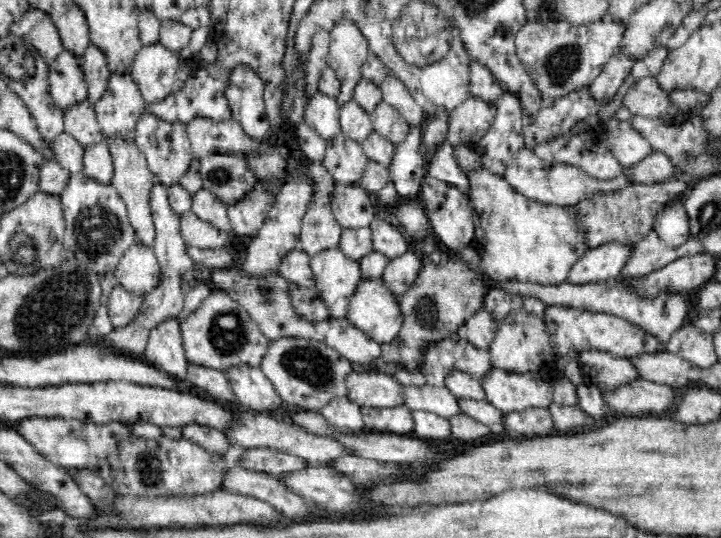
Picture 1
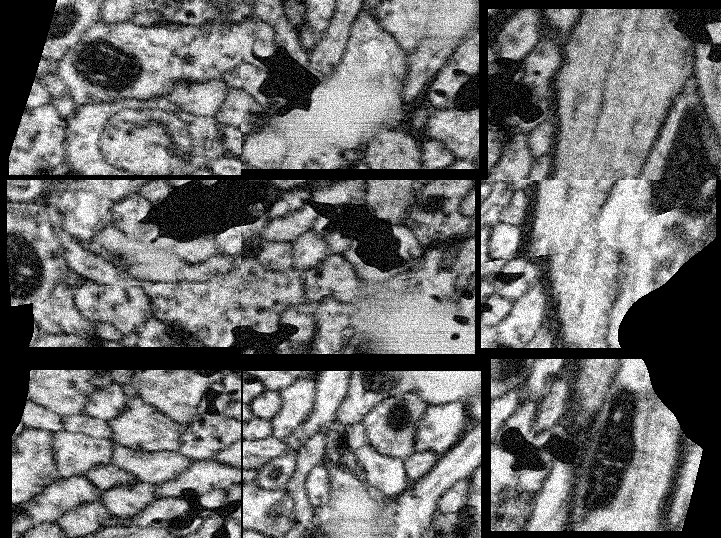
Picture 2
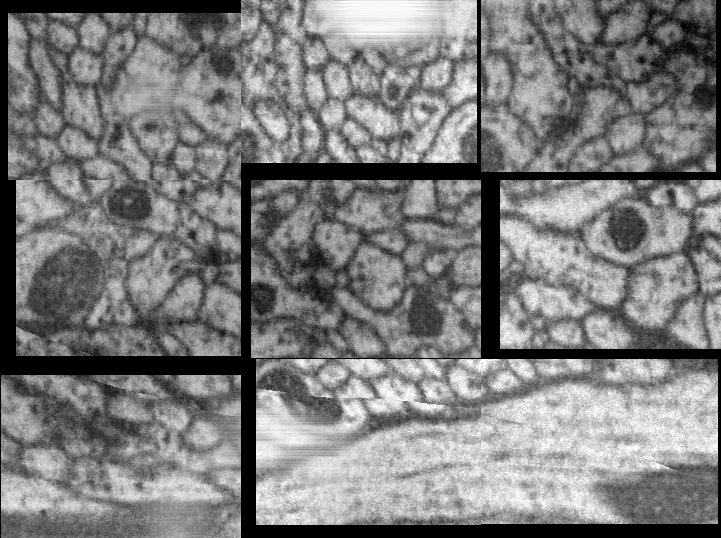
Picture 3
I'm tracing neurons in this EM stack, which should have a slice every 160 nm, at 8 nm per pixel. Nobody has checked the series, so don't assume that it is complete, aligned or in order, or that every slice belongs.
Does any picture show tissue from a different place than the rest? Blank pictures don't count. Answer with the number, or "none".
none

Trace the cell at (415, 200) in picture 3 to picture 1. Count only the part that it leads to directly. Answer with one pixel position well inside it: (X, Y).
(443, 167)

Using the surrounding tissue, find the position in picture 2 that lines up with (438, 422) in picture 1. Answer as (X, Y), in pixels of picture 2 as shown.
(516, 222)

